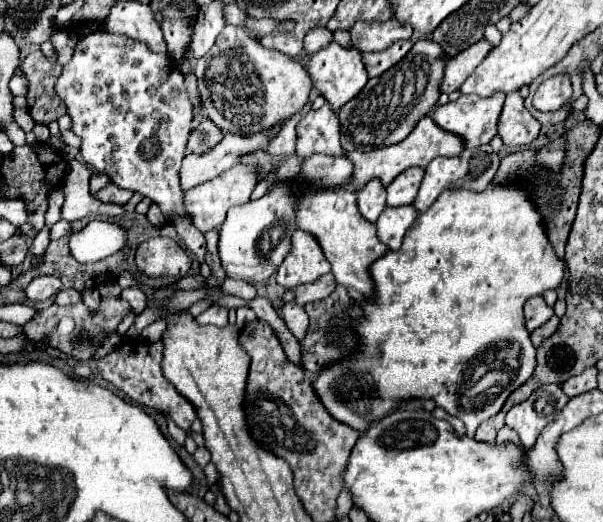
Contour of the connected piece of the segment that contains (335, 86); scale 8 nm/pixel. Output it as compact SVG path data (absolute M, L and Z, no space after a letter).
M330 41L324 49L316 51L310 59L308 73L312 77L314 87L326 97L326 101L332 105L332 109L340 109L344 103L348 103L352 97L356 97L362 87L368 83L368 71L364 71L362 51L356 51L354 45L342 47L336 41Z

